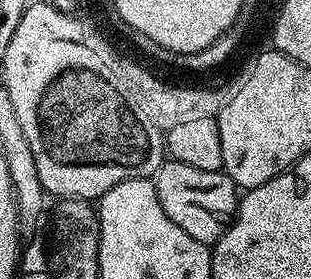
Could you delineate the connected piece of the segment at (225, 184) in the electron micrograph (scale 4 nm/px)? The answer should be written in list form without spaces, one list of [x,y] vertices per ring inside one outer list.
[[[167,160],[153,176],[153,181],[161,208],[165,208],[169,220],[173,220],[177,228],[189,232],[193,240],[214,244],[231,225],[240,195],[233,179],[222,170],[201,172],[201,168],[189,168],[189,164]]]

